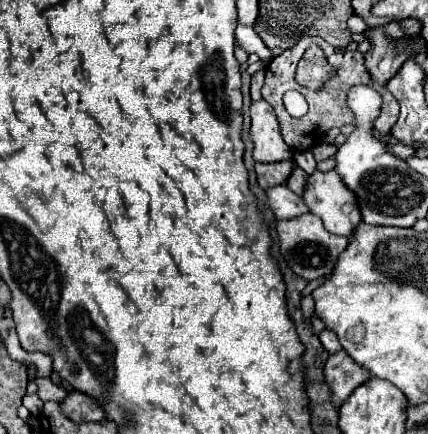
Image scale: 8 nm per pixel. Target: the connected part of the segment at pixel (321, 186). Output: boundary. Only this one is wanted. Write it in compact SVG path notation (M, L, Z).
M334 170L314 172L308 178L302 200L332 234L348 236L352 234L352 226L362 220L356 206L356 196L344 186Z

